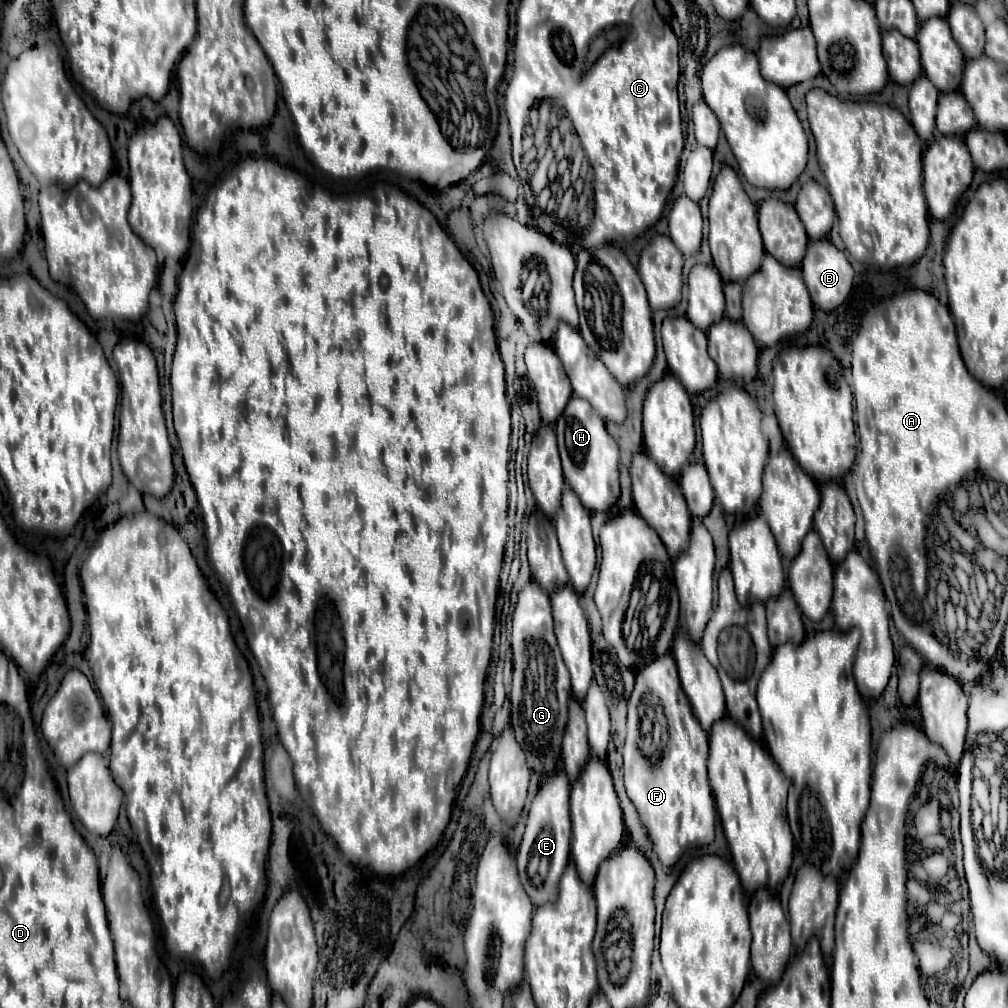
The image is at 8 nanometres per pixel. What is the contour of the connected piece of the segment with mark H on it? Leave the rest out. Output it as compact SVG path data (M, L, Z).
M576 395L570 397L564 413L556 421L556 435L558 435L558 447L562 457L562 469L566 483L574 489L574 493L580 497L582 505L586 505L588 511L604 511L618 499L618 445L608 435L606 425L598 413L594 413L594 407Z

